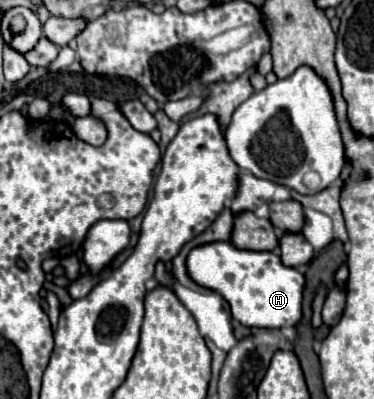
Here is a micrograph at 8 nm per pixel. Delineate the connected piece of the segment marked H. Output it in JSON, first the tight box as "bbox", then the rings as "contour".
{"bbox":[187,242,305,328],"contour":[[[209,242],[189,252],[187,272],[195,284],[221,294],[229,302],[233,318],[243,326],[281,328],[301,320],[305,278],[299,270],[283,266],[277,252],[239,250],[231,242]]]}

